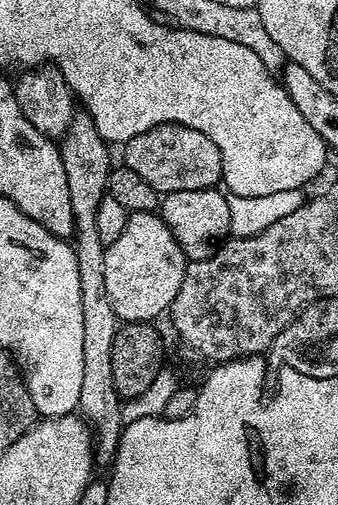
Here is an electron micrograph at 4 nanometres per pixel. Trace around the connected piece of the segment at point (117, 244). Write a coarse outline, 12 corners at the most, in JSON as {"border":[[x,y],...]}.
{"border":[[156,212],[104,249],[117,321],[163,317],[189,266]]}

